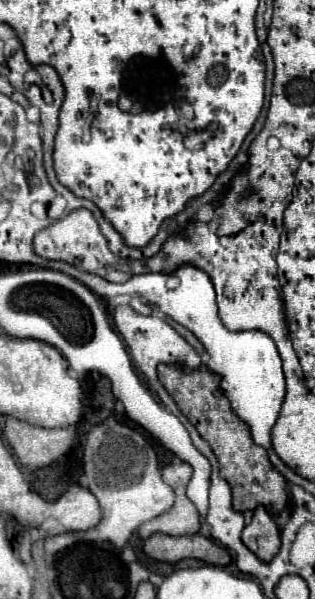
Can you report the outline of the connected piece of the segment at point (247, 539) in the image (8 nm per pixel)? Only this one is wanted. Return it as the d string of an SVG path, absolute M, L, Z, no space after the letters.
M260 505L254 511L252 521L242 531L242 543L254 551L262 561L272 561L278 553L282 541L280 541L280 529L276 525L276 519Z

